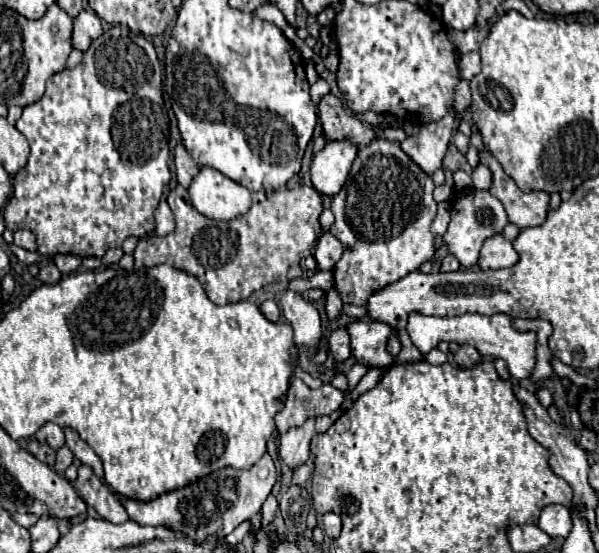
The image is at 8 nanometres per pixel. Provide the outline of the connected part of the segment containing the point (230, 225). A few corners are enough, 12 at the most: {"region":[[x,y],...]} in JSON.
{"region":[[173,190],[168,236],[134,268],[168,262],[218,306],[246,300],[312,254],[322,200],[278,190],[230,222]]}

